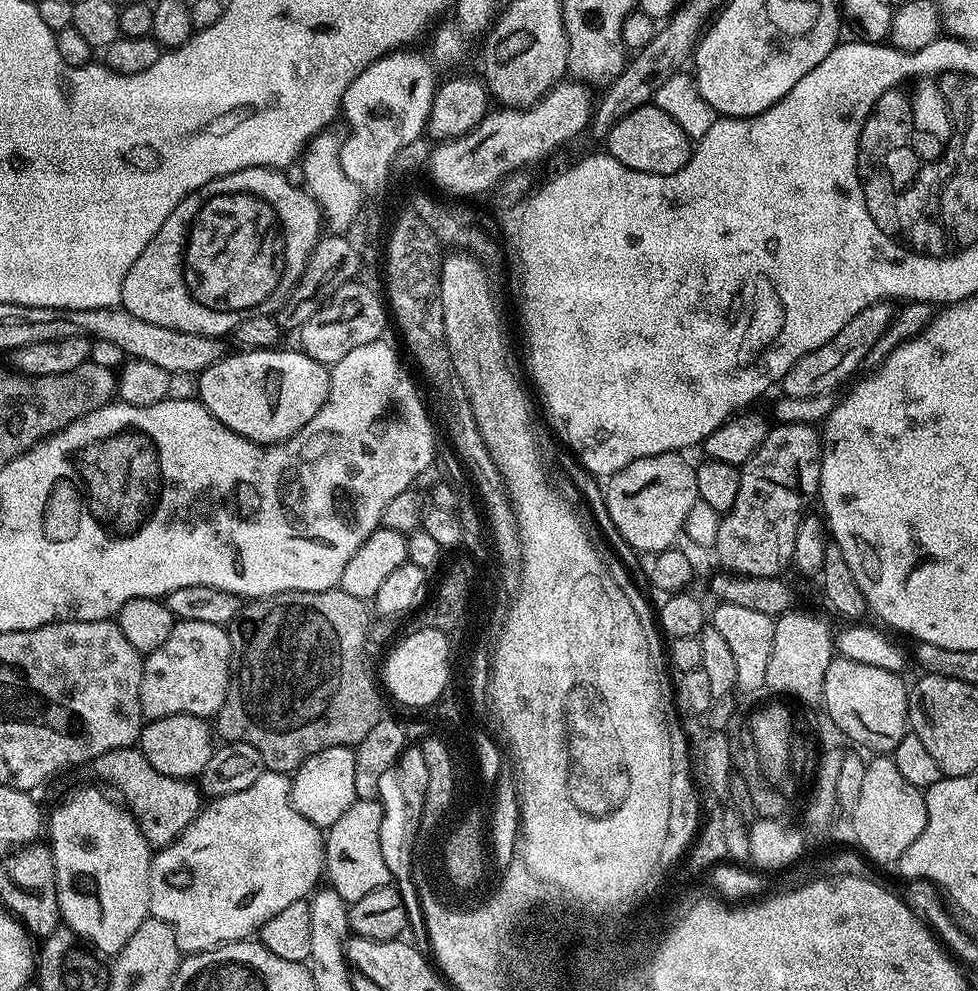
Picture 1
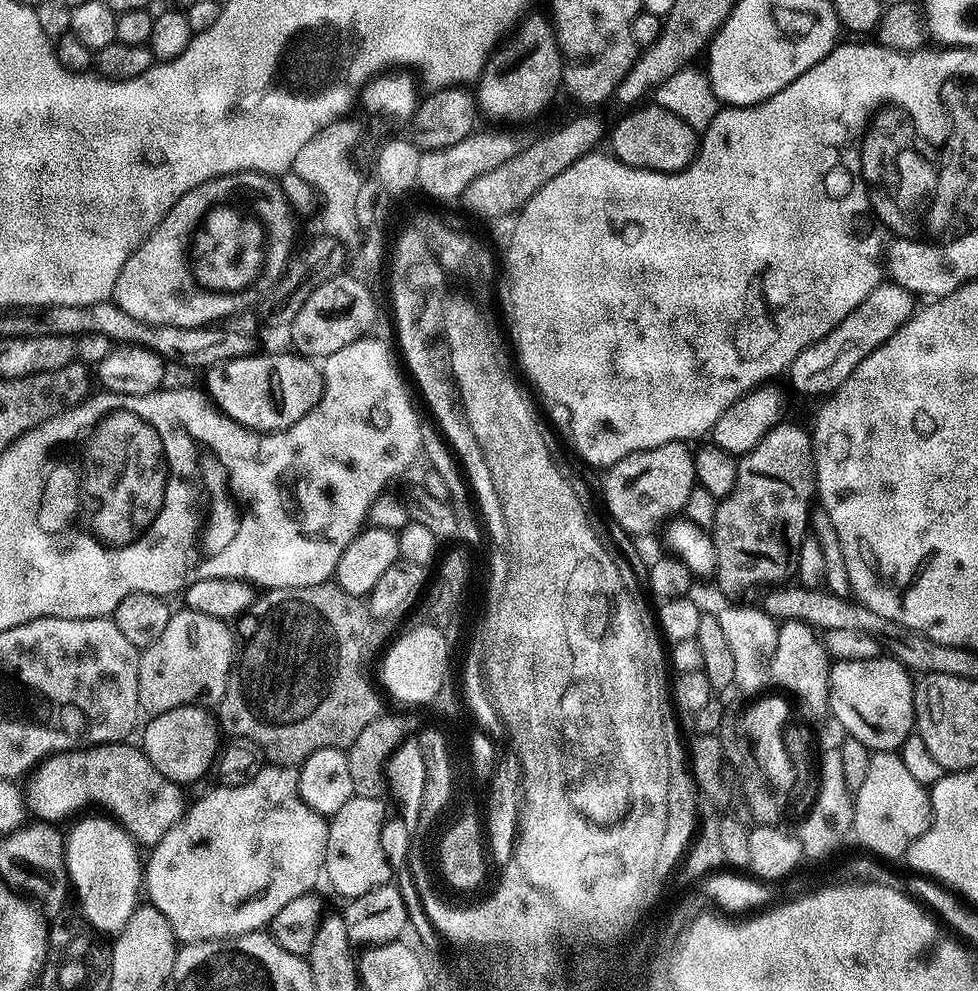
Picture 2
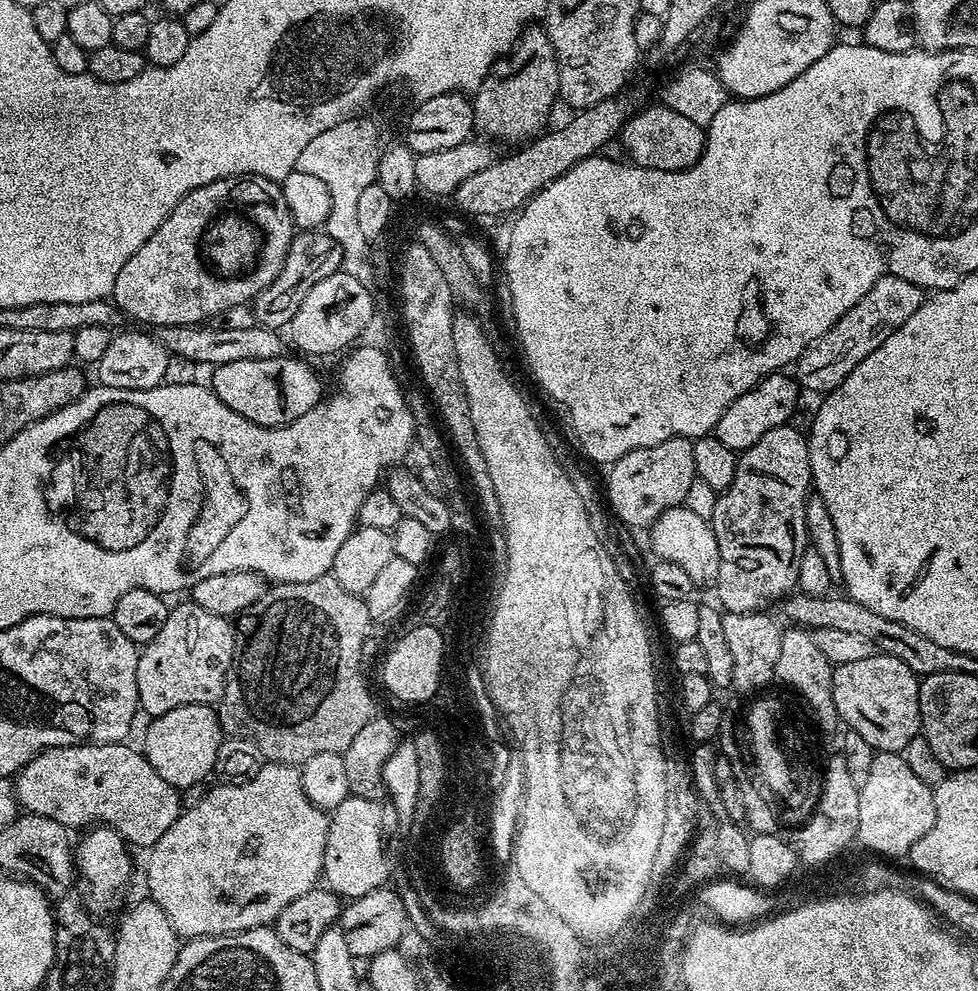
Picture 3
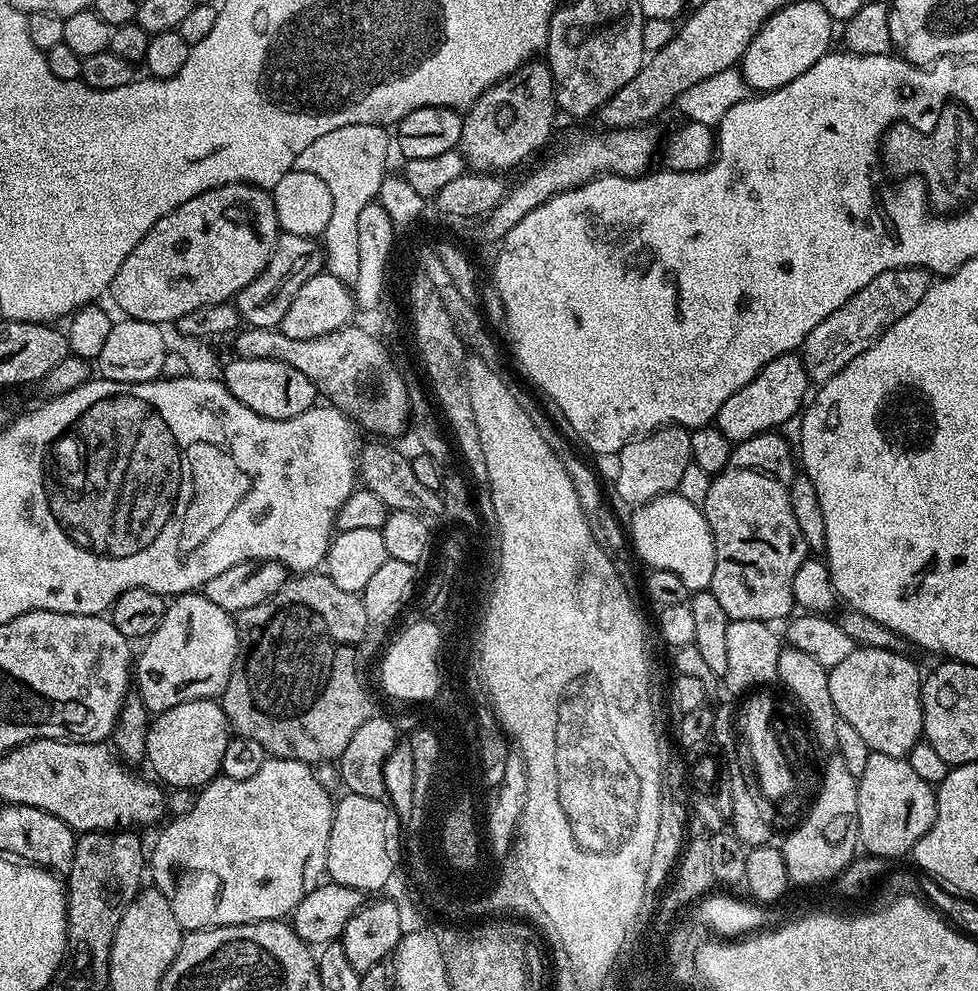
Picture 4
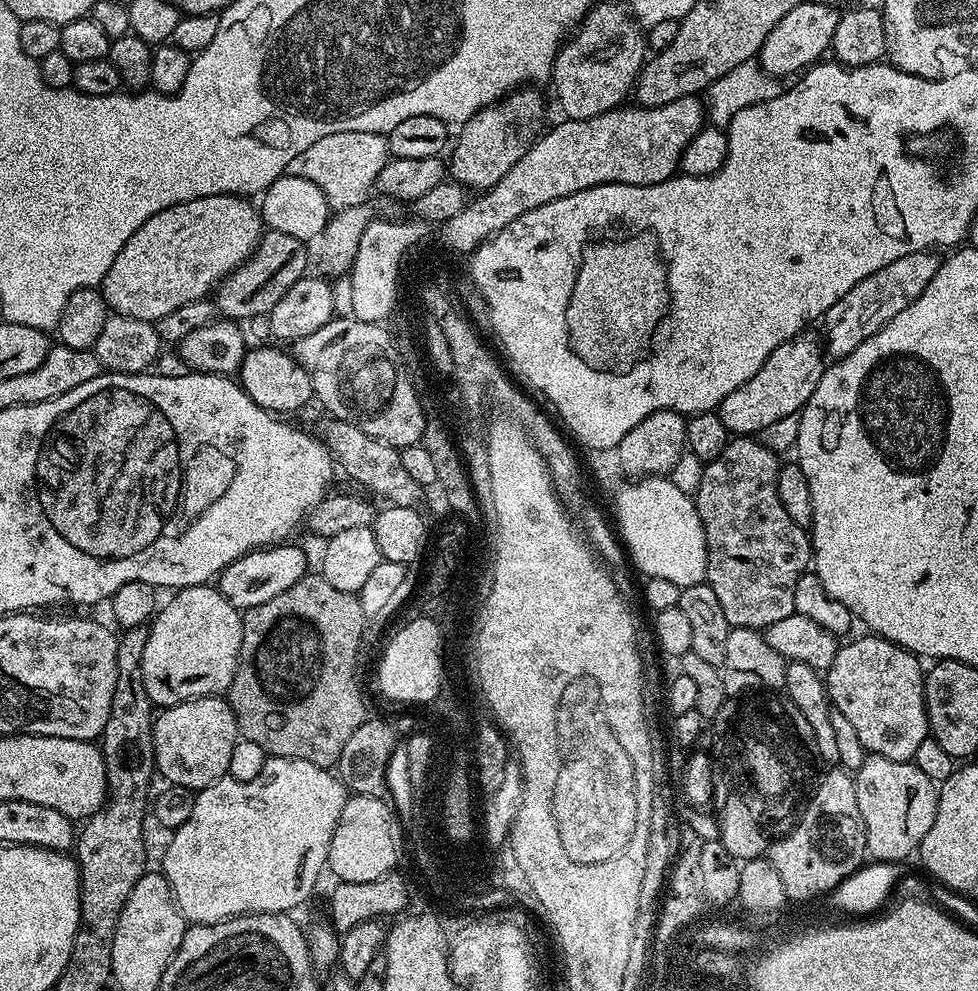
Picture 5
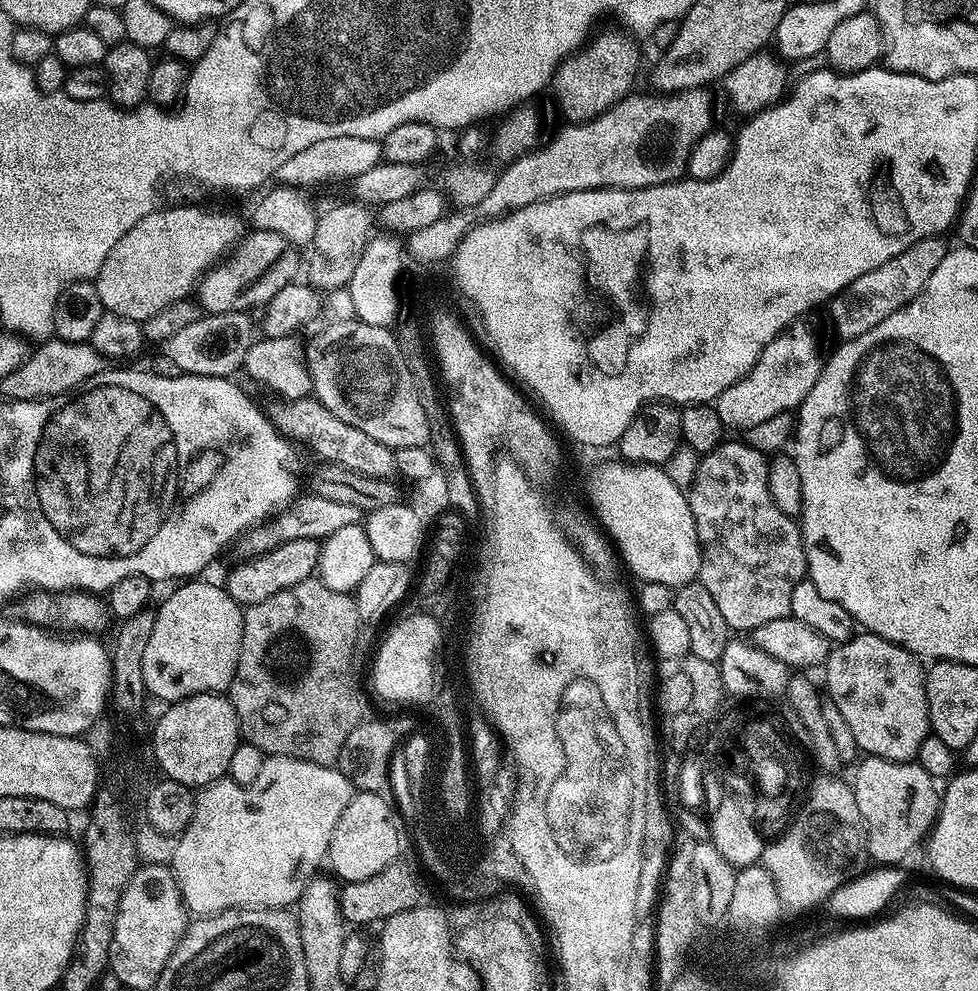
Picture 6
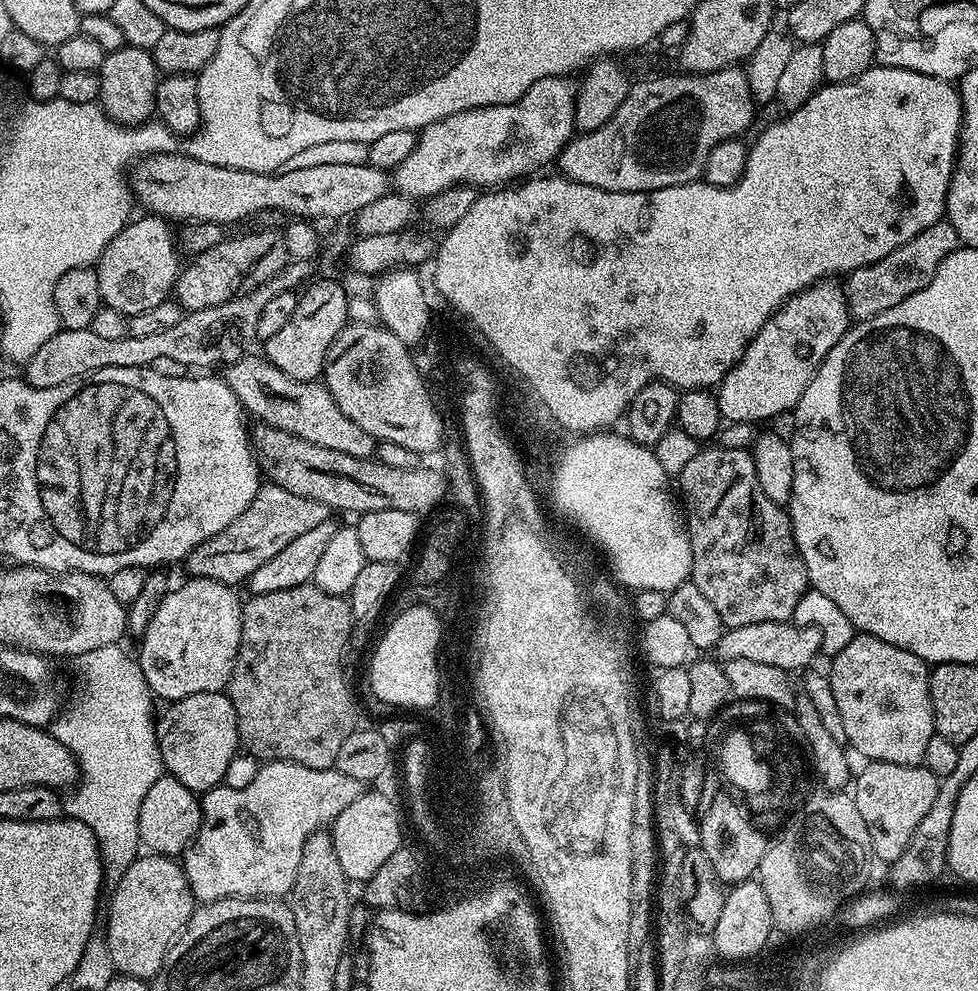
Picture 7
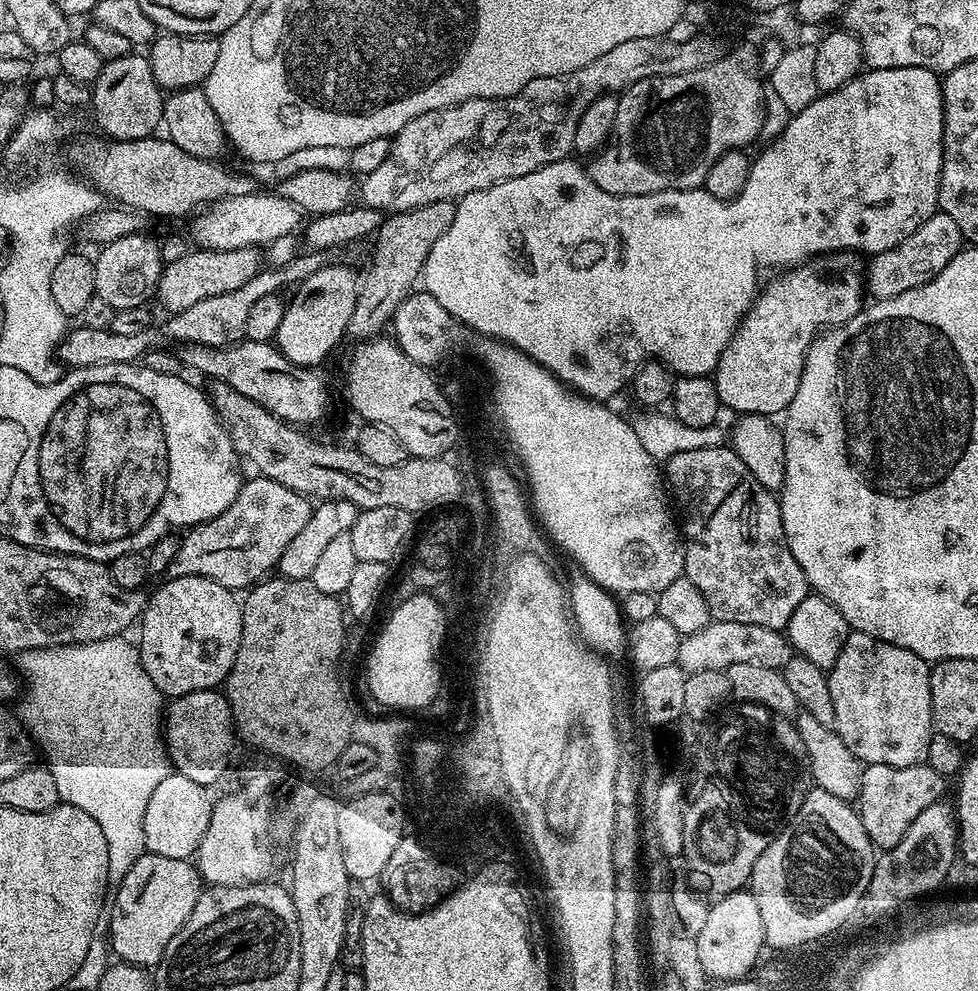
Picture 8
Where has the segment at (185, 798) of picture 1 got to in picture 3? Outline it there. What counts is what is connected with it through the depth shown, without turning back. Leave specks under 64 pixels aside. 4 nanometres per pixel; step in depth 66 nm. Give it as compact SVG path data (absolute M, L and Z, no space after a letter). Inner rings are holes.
M131 743L118 744L75 744L61 748L45 748L43 752L21 768L14 776L14 791L19 807L25 813L34 816L54 818L54 822L63 824L69 830L87 829L89 826L112 828L124 837L129 845L141 844L144 850L153 844L174 826L182 811L181 793L162 774L150 766L143 751L131 748Z

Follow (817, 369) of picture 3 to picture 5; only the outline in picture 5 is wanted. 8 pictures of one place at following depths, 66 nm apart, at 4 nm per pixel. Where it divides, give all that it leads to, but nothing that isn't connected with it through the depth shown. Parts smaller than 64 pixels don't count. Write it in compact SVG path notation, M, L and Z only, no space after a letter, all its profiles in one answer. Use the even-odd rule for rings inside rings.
M935 251L915 252L906 254L906 258L898 258L898 262L890 262L890 266L882 266L882 270L874 270L870 278L862 278L858 286L854 286L847 294L842 294L834 306L825 312L822 317L824 323L824 332L828 335L828 352L832 360L840 360L854 346L866 342L877 332L883 324L889 324L894 318L894 314L902 314L914 298L930 286L930 278L938 274L942 260Z

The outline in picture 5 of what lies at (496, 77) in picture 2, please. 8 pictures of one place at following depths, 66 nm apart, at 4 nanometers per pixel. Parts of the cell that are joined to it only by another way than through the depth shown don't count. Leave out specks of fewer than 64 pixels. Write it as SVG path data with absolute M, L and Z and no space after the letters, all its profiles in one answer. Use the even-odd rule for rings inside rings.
M535 87L517 88L462 125L456 149L452 152L452 164L450 160L450 176L455 183L466 190L472 191L473 188L473 193L483 194L494 187L502 174L506 174L506 170L510 170L510 166L514 166L514 162L518 162L518 158L522 158L522 154L536 143L542 132L540 123L544 120L544 100L532 88Z

